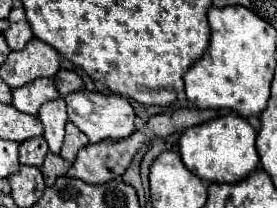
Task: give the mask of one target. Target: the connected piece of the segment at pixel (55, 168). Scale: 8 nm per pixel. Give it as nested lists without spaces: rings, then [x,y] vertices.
[[[49,152],[49,154],[45,156],[45,164],[41,166],[45,184],[47,184],[47,186],[53,186],[55,180],[57,180],[59,176],[63,176],[69,168],[71,168],[71,164],[65,162],[59,154],[51,154],[51,152]]]

